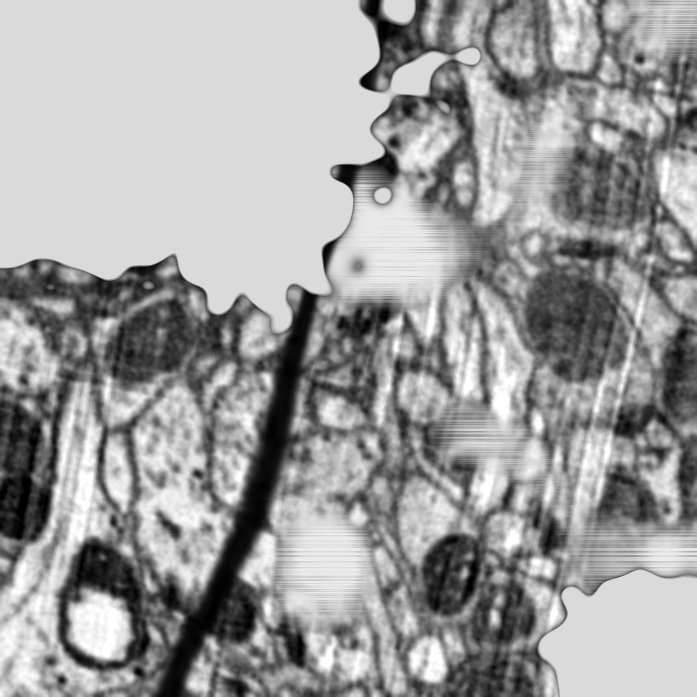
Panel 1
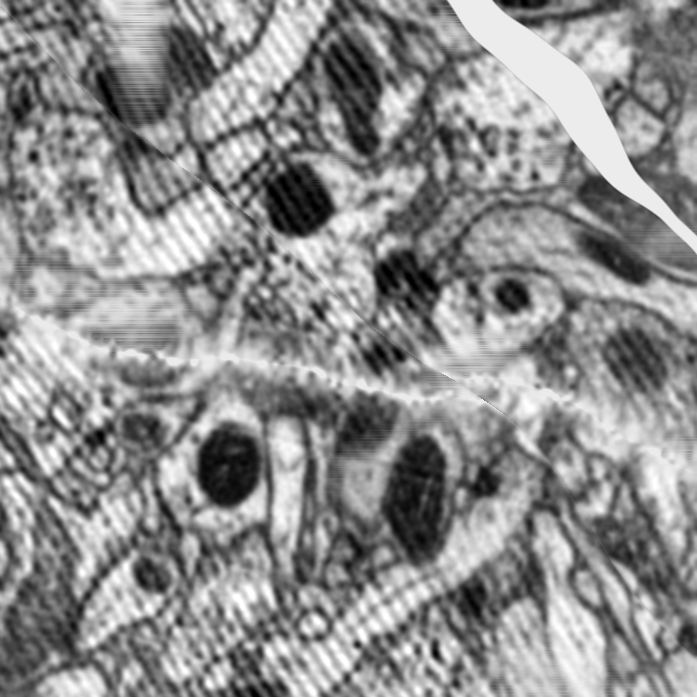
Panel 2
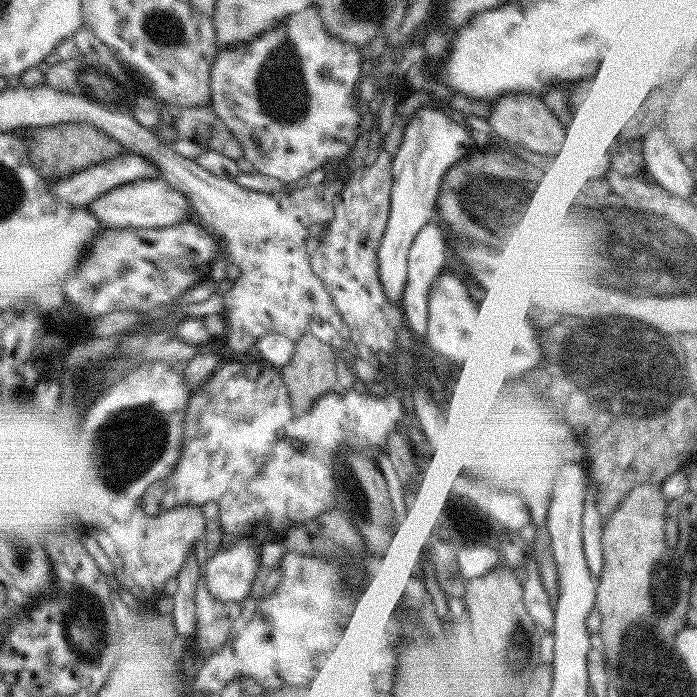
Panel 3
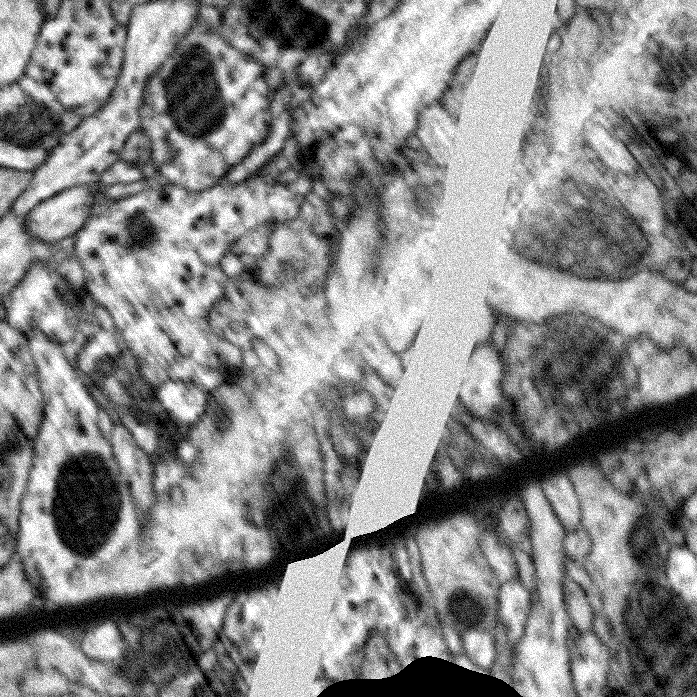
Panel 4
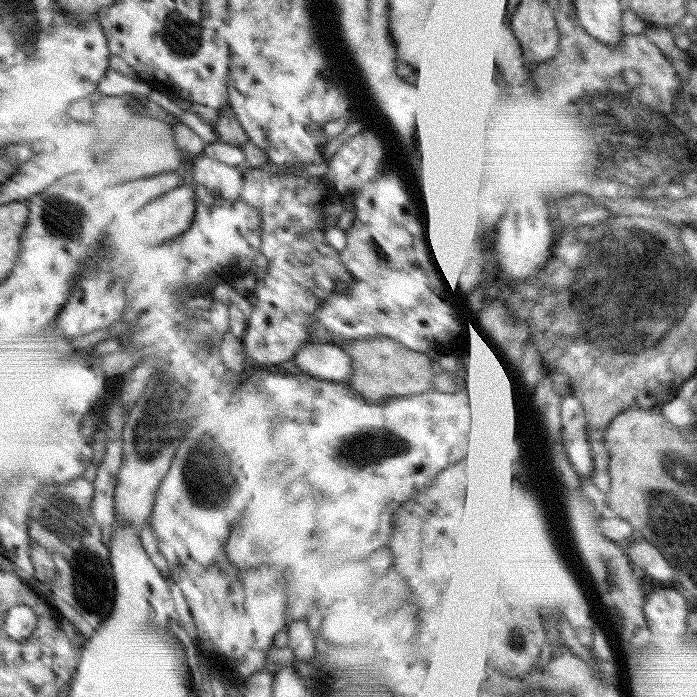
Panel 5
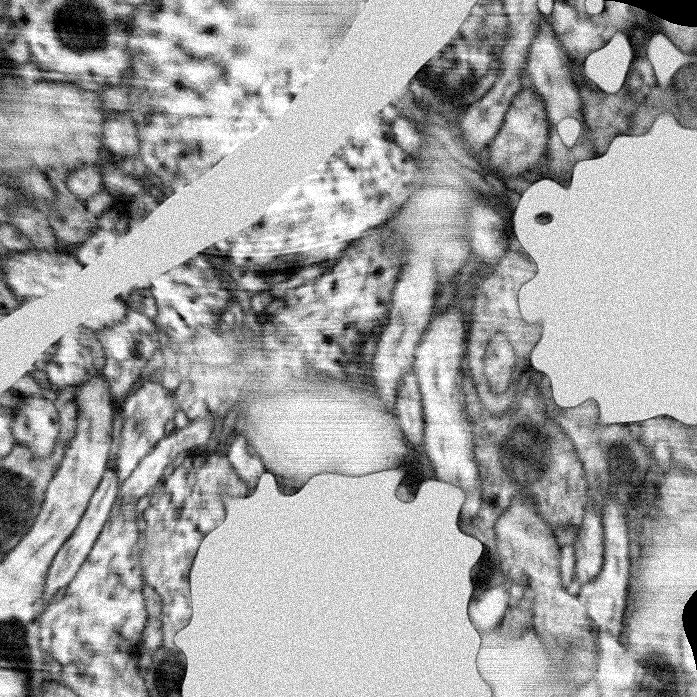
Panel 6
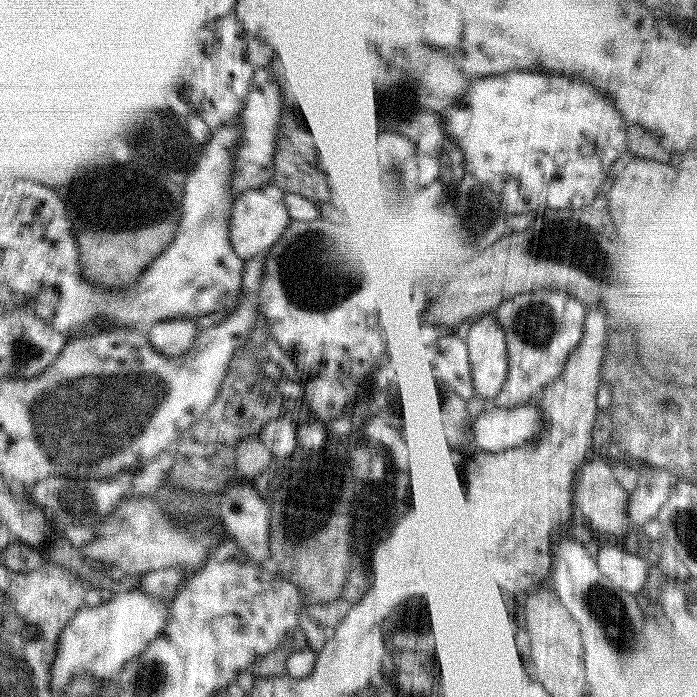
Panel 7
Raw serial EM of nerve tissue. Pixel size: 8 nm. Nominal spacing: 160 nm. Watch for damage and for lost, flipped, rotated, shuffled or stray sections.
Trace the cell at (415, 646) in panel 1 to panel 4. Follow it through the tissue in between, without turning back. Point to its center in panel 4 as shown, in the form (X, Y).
(480, 647)

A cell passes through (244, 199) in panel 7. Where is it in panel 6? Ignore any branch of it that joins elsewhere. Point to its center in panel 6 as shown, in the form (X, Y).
(50, 278)

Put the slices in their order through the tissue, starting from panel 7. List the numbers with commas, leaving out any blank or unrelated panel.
7, 2, 4, 3, 5, 1, 6

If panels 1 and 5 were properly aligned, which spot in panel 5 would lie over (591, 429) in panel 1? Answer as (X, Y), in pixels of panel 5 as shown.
(626, 397)

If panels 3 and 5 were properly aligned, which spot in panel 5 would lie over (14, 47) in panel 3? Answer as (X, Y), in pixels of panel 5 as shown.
(53, 81)

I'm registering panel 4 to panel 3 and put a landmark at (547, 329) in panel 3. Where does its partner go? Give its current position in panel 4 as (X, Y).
(515, 330)

